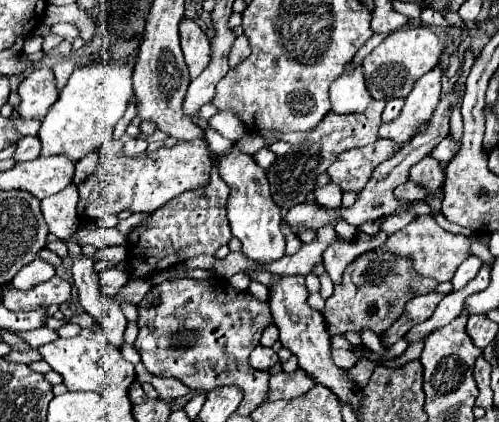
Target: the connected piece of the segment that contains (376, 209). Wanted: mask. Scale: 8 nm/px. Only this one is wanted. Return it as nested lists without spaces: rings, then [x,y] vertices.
[[[450,92],[446,98],[442,98],[440,100],[440,104],[436,106],[436,110],[434,110],[434,114],[432,114],[432,118],[430,118],[430,130],[426,130],[426,134],[418,134],[418,136],[414,136],[394,158],[390,158],[390,160],[386,160],[386,162],[382,162],[380,166],[378,166],[378,170],[374,170],[374,174],[372,174],[372,178],[370,178],[370,182],[366,184],[366,188],[358,194],[358,200],[354,202],[354,206],[352,208],[348,208],[348,210],[344,210],[344,208],[340,208],[340,214],[342,214],[342,218],[344,220],[348,220],[348,224],[352,224],[352,226],[362,226],[362,224],[366,224],[366,222],[376,222],[378,218],[382,218],[384,214],[390,214],[390,212],[396,212],[396,210],[404,210],[404,211],[412,211],[418,215],[430,215],[437,220],[437,223],[446,231],[452,232],[453,234],[463,234],[467,237],[476,237],[475,233],[467,228],[462,228],[457,224],[450,223],[444,217],[441,212],[433,212],[432,208],[424,201],[400,201],[394,198],[394,194],[392,194],[392,190],[396,188],[396,186],[400,186],[400,182],[406,182],[406,174],[408,174],[408,170],[410,170],[410,166],[414,166],[418,160],[422,160],[436,144],[440,144],[440,140],[444,140],[446,136],[442,134],[442,130],[446,130],[448,128],[448,116],[450,116],[450,108],[452,108],[452,104],[456,102],[456,98],[454,98],[454,92]]]

